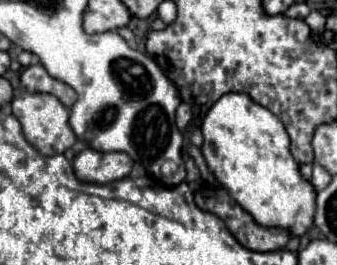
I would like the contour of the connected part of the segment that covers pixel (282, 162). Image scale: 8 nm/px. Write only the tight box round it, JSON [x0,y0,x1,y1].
[200,93,316,235]

